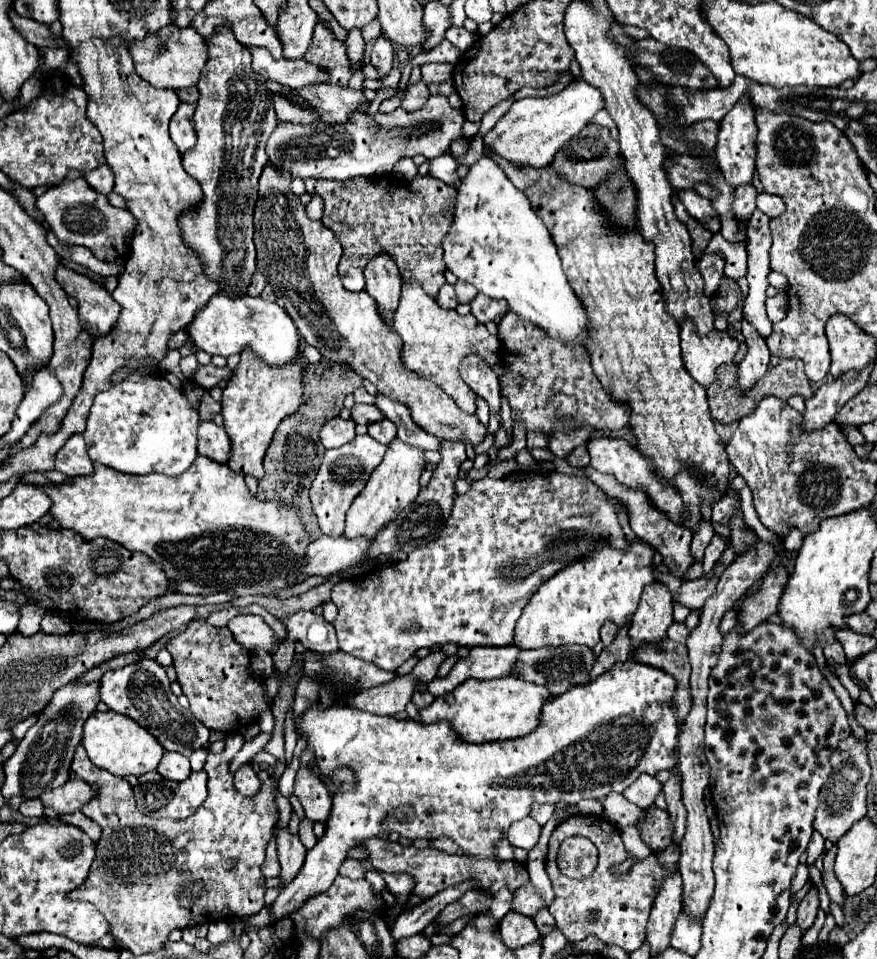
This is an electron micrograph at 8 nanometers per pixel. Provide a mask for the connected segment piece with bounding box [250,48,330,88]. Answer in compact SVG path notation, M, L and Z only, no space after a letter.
M250 48L254 70L266 78L288 88L302 88L308 84L324 84L330 80L330 72L318 68L306 60L274 60L266 48Z

